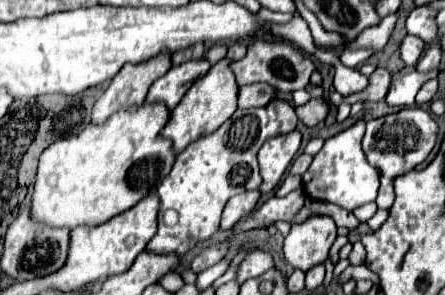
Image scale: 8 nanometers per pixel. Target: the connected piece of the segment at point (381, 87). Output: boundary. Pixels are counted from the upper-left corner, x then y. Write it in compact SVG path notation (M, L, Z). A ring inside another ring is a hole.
M378 66L378 68L370 74L368 86L364 90L347 97L343 97L338 92L333 91L329 95L329 100L335 106L339 106L343 102L351 105L358 101L379 102L385 97L389 90L390 78L392 78L390 72L388 72L386 68L382 68L382 66Z

